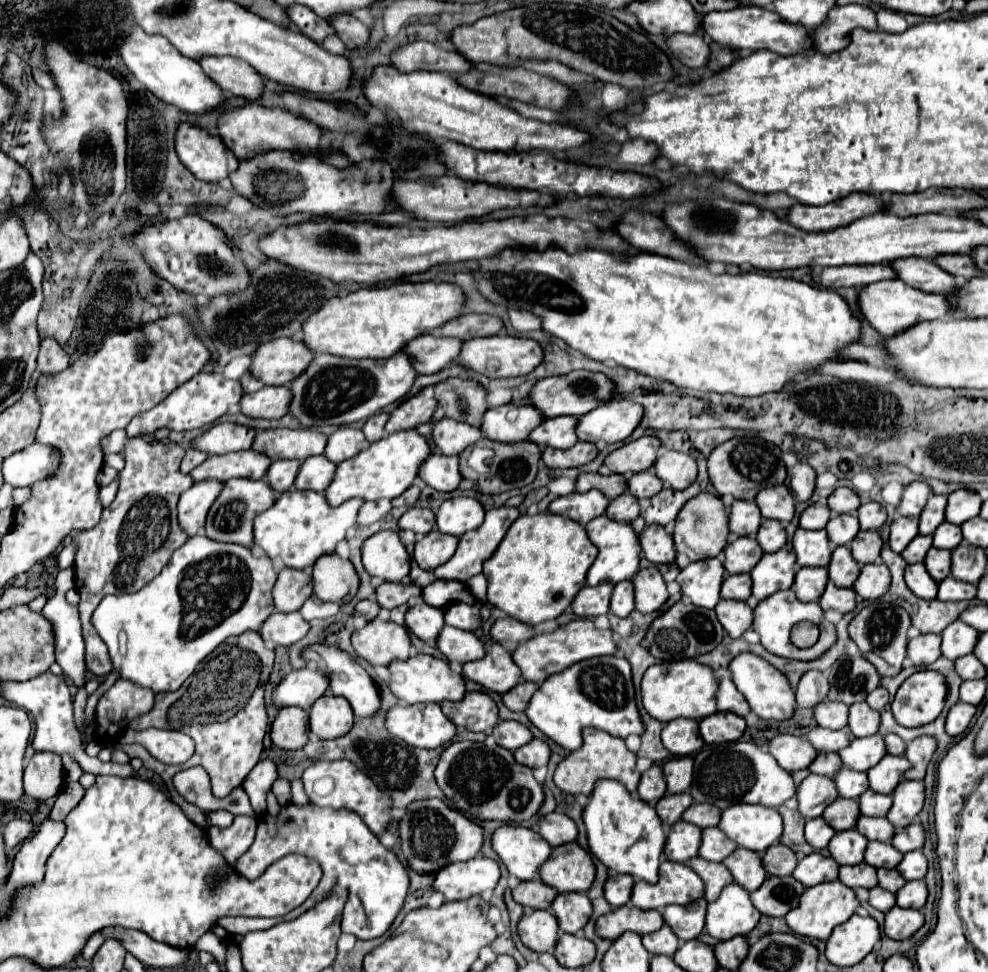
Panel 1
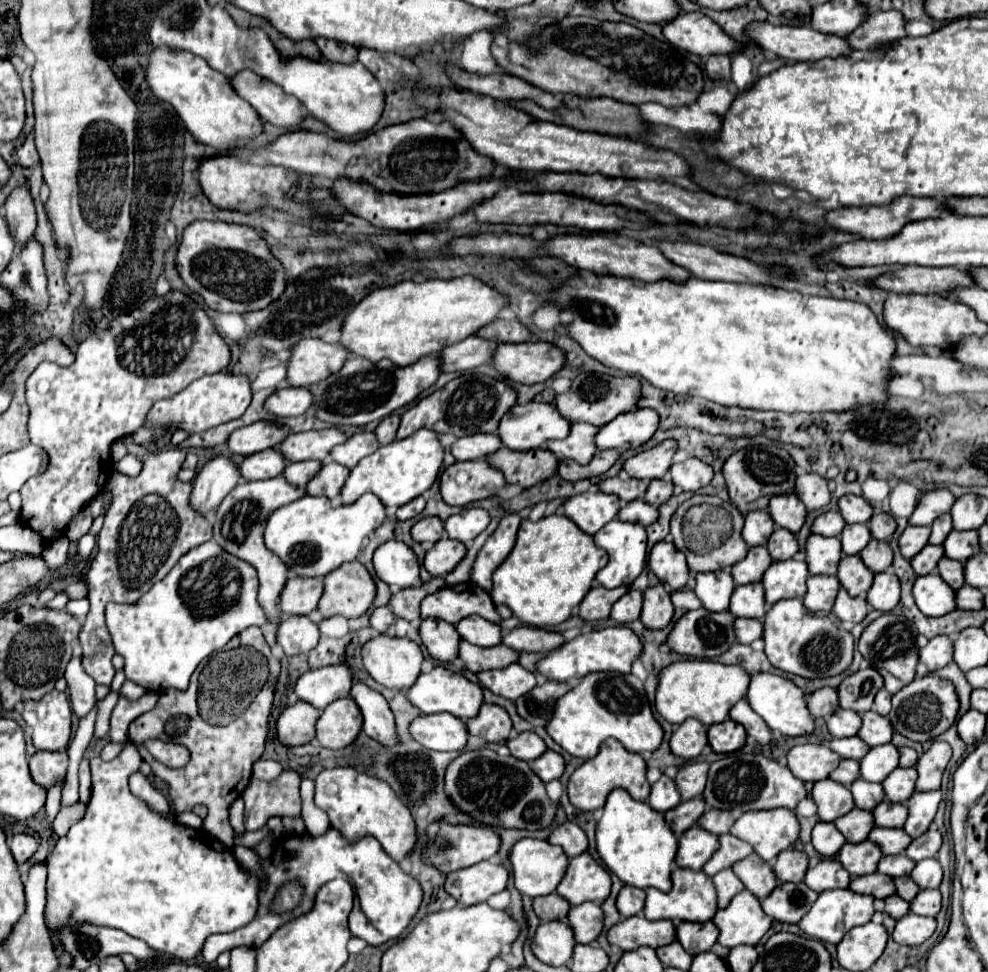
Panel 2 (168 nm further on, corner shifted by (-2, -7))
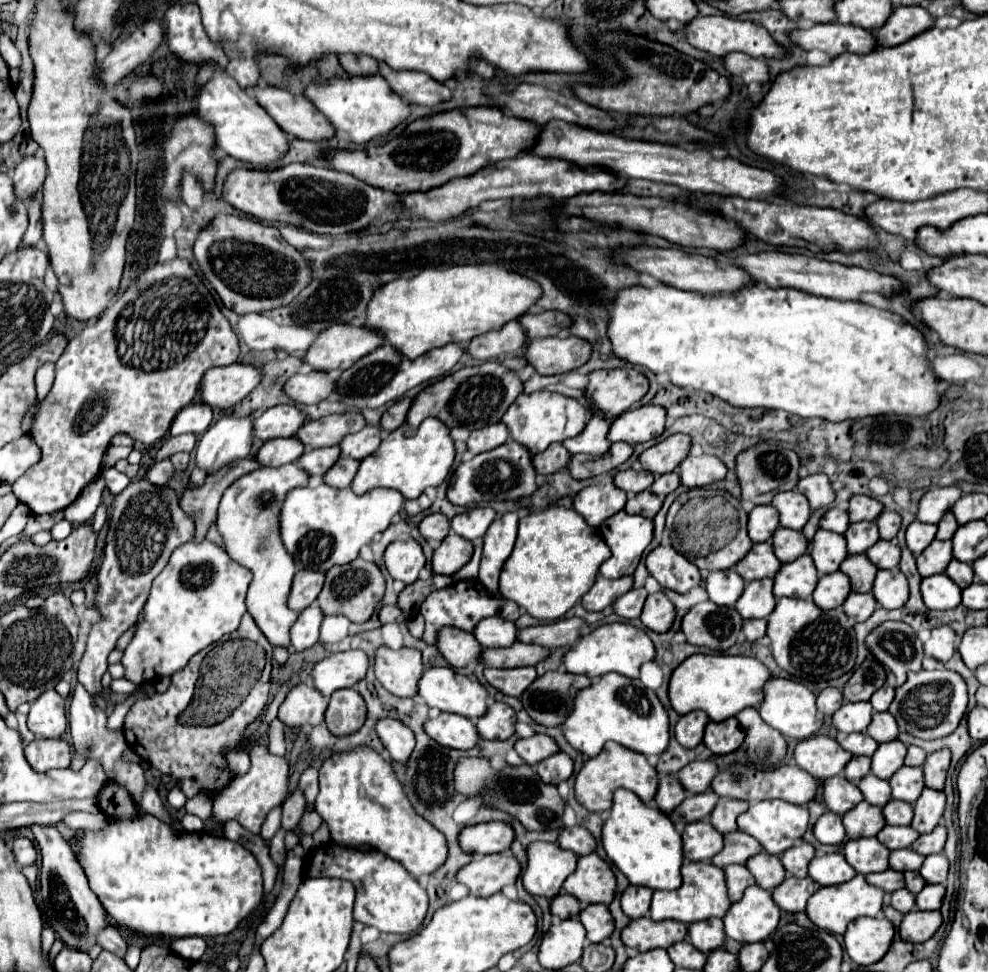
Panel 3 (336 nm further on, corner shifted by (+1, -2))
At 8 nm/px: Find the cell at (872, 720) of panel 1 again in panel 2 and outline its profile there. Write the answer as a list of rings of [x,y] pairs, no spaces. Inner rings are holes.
[[[867,711],[867,713],[863,715],[863,725],[861,725],[861,729],[859,729],[857,735],[859,735],[867,745],[877,747],[877,745],[885,745],[885,743],[891,741],[893,727],[891,727],[891,723],[889,723],[883,715],[879,715],[879,713],[875,713],[875,711]]]

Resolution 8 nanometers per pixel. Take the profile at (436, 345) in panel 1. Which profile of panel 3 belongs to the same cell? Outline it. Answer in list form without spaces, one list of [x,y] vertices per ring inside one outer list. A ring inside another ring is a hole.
[[[514,320],[508,322],[502,330],[492,330],[484,336],[476,336],[466,346],[466,352],[478,360],[492,360],[502,354],[520,354],[526,346],[526,340],[528,336],[524,328]]]

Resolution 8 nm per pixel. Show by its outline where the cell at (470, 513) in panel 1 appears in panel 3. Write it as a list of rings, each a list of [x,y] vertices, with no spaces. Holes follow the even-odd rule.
[[[476,506],[468,512],[462,512],[462,514],[456,514],[452,518],[452,530],[466,538],[466,540],[478,540],[484,536],[484,532],[488,530],[488,526],[492,524],[496,512],[488,506]]]

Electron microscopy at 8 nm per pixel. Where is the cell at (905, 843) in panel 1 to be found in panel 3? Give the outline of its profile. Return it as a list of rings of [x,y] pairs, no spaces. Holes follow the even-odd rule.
[[[936,826],[930,834],[922,834],[914,844],[912,844],[912,850],[922,854],[922,856],[930,856],[930,854],[938,854],[944,850],[944,844],[946,844],[946,828],[944,826]]]

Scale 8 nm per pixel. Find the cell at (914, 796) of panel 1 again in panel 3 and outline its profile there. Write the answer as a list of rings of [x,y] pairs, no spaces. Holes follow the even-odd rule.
[[[924,788],[920,798],[914,802],[914,820],[912,820],[912,826],[920,834],[932,832],[938,826],[942,814],[944,814],[944,806],[946,806],[944,792],[932,790],[932,788]]]

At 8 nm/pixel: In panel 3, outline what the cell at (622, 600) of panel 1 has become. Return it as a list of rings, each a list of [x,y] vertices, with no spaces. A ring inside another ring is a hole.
[[[634,588],[630,592],[626,592],[624,596],[620,596],[620,600],[614,602],[614,612],[626,620],[632,620],[632,618],[638,618],[642,614],[642,606],[646,602],[646,588]]]

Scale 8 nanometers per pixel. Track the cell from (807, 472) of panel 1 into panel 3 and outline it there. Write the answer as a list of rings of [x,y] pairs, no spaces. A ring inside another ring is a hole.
[[[812,474],[812,476],[802,478],[802,480],[798,482],[796,490],[802,492],[802,494],[808,498],[812,510],[830,506],[830,504],[834,502],[834,496],[836,496],[826,474]]]

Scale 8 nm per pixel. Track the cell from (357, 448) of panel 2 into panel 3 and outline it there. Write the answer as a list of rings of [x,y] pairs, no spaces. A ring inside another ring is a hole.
[[[364,426],[360,432],[350,434],[342,440],[340,450],[344,456],[350,456],[354,460],[364,460],[366,456],[374,454],[382,442],[384,432],[376,426]]]

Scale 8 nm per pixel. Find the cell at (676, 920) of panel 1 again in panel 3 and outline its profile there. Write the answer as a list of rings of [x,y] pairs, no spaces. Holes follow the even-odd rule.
[[[704,920],[688,926],[688,940],[704,954],[714,948],[722,948],[726,934],[722,932],[722,920]]]

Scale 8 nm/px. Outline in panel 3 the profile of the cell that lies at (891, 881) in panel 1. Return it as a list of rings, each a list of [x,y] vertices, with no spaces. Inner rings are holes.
[[[904,872],[904,876],[906,876],[906,888],[912,894],[918,894],[926,886],[926,880],[922,880],[922,876],[918,872]]]

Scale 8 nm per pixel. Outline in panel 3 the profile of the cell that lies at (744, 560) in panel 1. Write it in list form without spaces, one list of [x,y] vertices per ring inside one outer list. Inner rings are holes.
[[[762,542],[754,544],[752,550],[746,554],[746,558],[740,560],[734,568],[746,582],[752,582],[760,578],[774,578],[780,566],[782,562],[776,558],[772,544]]]

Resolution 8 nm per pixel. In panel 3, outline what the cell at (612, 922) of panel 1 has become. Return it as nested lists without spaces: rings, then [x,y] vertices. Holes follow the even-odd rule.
[[[650,916],[632,920],[624,932],[622,942],[628,948],[634,948],[638,952],[648,952],[654,948],[670,948],[670,944],[676,944],[688,936],[688,926],[674,920],[662,920],[654,922]]]

